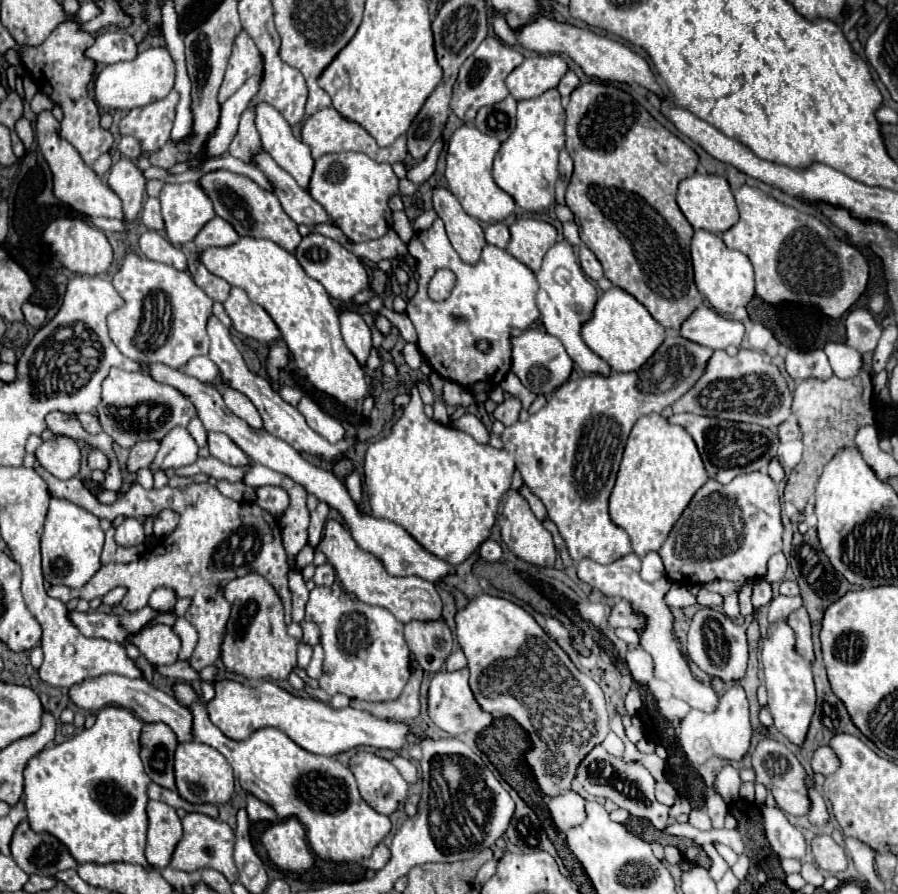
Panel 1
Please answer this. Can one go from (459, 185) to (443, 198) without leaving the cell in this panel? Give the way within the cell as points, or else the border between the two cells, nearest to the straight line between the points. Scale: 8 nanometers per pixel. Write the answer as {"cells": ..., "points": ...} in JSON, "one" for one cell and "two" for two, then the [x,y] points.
{"cells":"two","points":[[448,188],[458,198],[462,208],[472,218],[477,218],[484,225]]}

